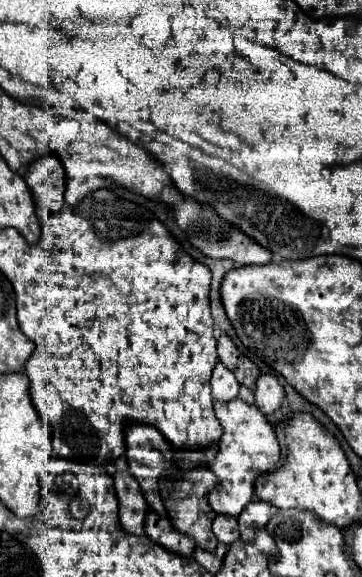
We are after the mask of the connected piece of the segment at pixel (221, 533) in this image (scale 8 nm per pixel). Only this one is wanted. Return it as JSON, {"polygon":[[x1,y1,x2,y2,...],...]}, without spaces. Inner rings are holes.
{"polygon":[[216,515,212,531,214,531,216,539,224,545,230,545,232,541,236,541,240,537,238,519,228,519,228,515]]}

